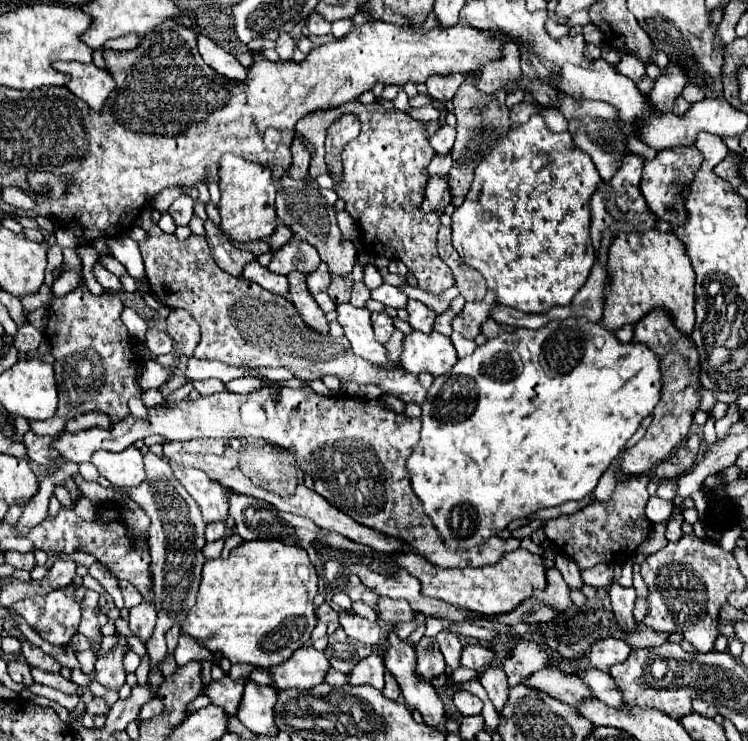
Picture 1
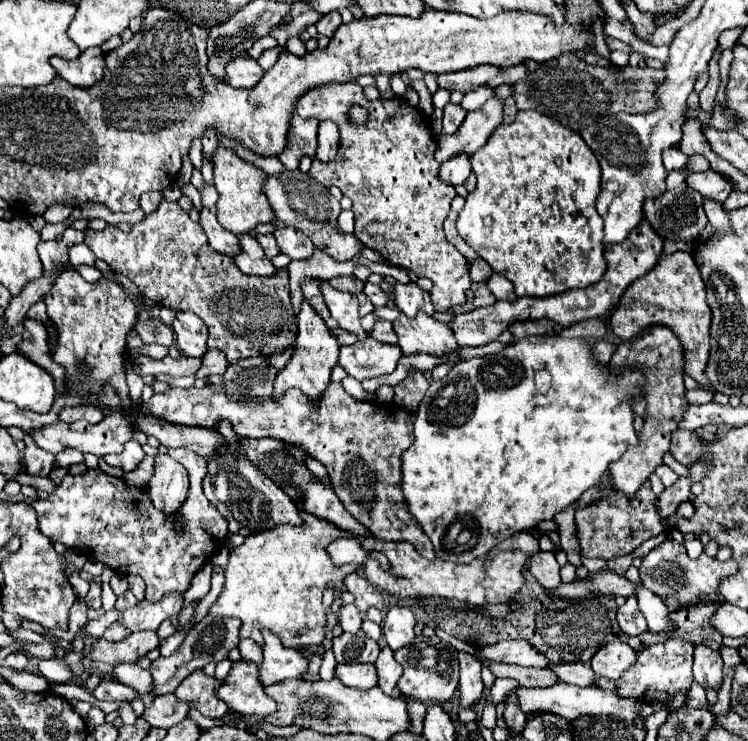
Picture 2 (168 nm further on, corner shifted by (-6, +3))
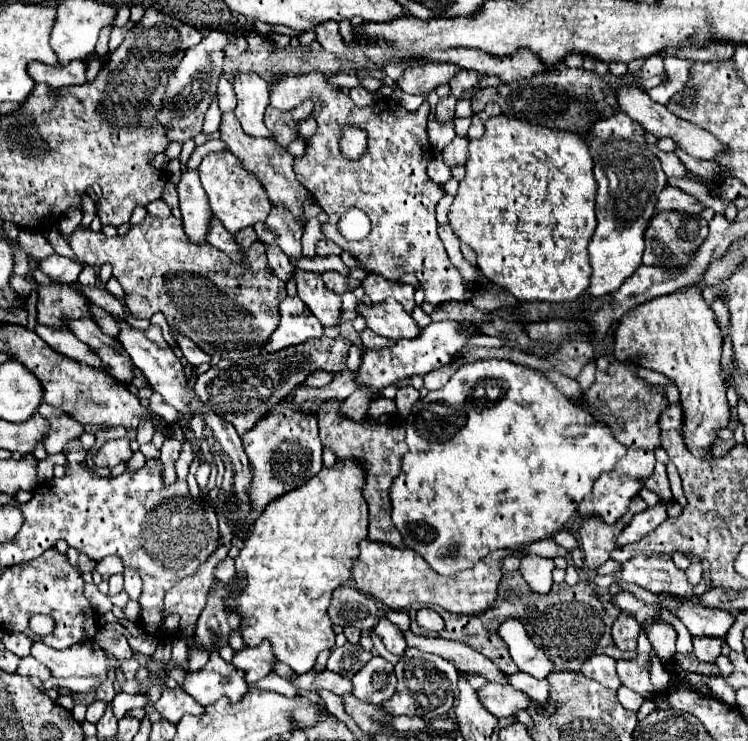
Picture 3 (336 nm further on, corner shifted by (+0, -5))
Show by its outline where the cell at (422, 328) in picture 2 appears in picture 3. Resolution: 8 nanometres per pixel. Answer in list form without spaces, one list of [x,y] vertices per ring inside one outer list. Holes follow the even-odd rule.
[[[385,299],[375,305],[359,303],[357,313],[365,319],[365,325],[373,333],[379,333],[391,341],[413,339],[415,335],[419,335],[417,323],[409,313],[403,311],[401,303],[397,303],[395,299]]]

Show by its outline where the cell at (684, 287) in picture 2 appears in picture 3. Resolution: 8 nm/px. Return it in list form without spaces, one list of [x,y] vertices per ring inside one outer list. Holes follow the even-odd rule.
[[[689,285],[681,291],[663,295],[659,299],[653,299],[649,303],[639,305],[637,309],[633,309],[631,313],[627,313],[621,321],[619,327],[615,331],[615,357],[619,361],[629,361],[635,365],[641,365],[645,369],[663,373],[665,377],[669,377],[681,395],[681,407],[683,407],[683,429],[681,435],[685,439],[685,445],[689,447],[689,451],[705,461],[713,459],[711,447],[715,445],[717,431],[725,429],[729,425],[731,419],[731,411],[729,411],[729,403],[725,397],[725,375],[721,371],[721,331],[715,323],[715,317],[709,309],[709,305],[703,301],[701,291],[697,285]]]

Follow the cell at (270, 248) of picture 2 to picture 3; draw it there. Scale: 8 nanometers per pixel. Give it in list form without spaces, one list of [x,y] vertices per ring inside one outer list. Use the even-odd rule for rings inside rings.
[[[267,247],[269,265],[273,267],[273,273],[279,275],[279,279],[285,279],[285,283],[293,277],[295,267],[289,263],[289,257],[279,247]]]

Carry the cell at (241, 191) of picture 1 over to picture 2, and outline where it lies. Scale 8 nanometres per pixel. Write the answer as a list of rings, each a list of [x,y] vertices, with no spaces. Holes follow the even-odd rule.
[[[223,145],[217,147],[213,159],[215,159],[213,165],[215,187],[219,191],[219,201],[217,201],[219,223],[233,235],[243,235],[243,233],[253,233],[259,223],[275,221],[275,213],[267,201],[267,195],[263,193],[263,183],[267,179],[267,173],[257,165],[243,161],[241,157],[237,157],[233,149],[227,149]]]

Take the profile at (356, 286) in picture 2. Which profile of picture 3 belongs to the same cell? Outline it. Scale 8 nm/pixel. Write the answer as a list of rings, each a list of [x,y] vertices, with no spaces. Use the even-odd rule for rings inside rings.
[[[325,271],[325,273],[323,273],[323,281],[325,281],[325,285],[327,285],[331,291],[335,291],[335,293],[339,293],[339,295],[345,293],[345,291],[353,291],[355,287],[361,285],[359,279],[343,277],[343,275],[339,275],[337,271]]]

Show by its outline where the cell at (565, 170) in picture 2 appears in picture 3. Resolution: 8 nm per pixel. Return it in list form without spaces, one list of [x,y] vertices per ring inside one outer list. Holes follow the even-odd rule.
[[[497,115],[485,121],[485,135],[481,139],[471,139],[469,141],[469,157],[465,163],[465,179],[459,183],[459,191],[455,195],[453,205],[449,207],[449,223],[457,237],[467,243],[475,253],[477,253],[477,267],[481,273],[495,285],[507,289],[509,293],[515,295],[519,301],[529,301],[529,299],[541,299],[547,303],[565,303],[565,301],[577,301],[585,289],[589,287],[589,255],[585,255],[585,247],[597,227],[595,219],[595,195],[597,195],[597,183],[593,177],[593,159],[589,155],[587,143],[583,137],[577,137],[573,131],[559,131],[559,129],[547,129],[541,125],[531,125],[519,119],[509,119],[505,115]]]

